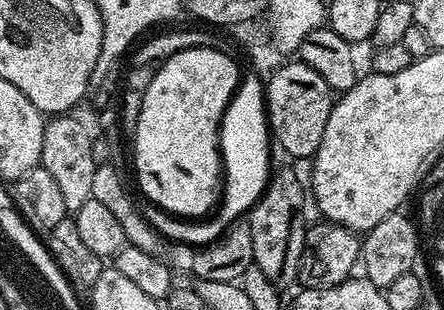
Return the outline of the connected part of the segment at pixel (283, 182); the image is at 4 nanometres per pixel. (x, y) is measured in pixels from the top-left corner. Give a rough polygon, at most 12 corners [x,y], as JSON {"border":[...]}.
{"border":[[270,175],[247,213],[254,265],[281,290],[305,249],[307,188]]}

